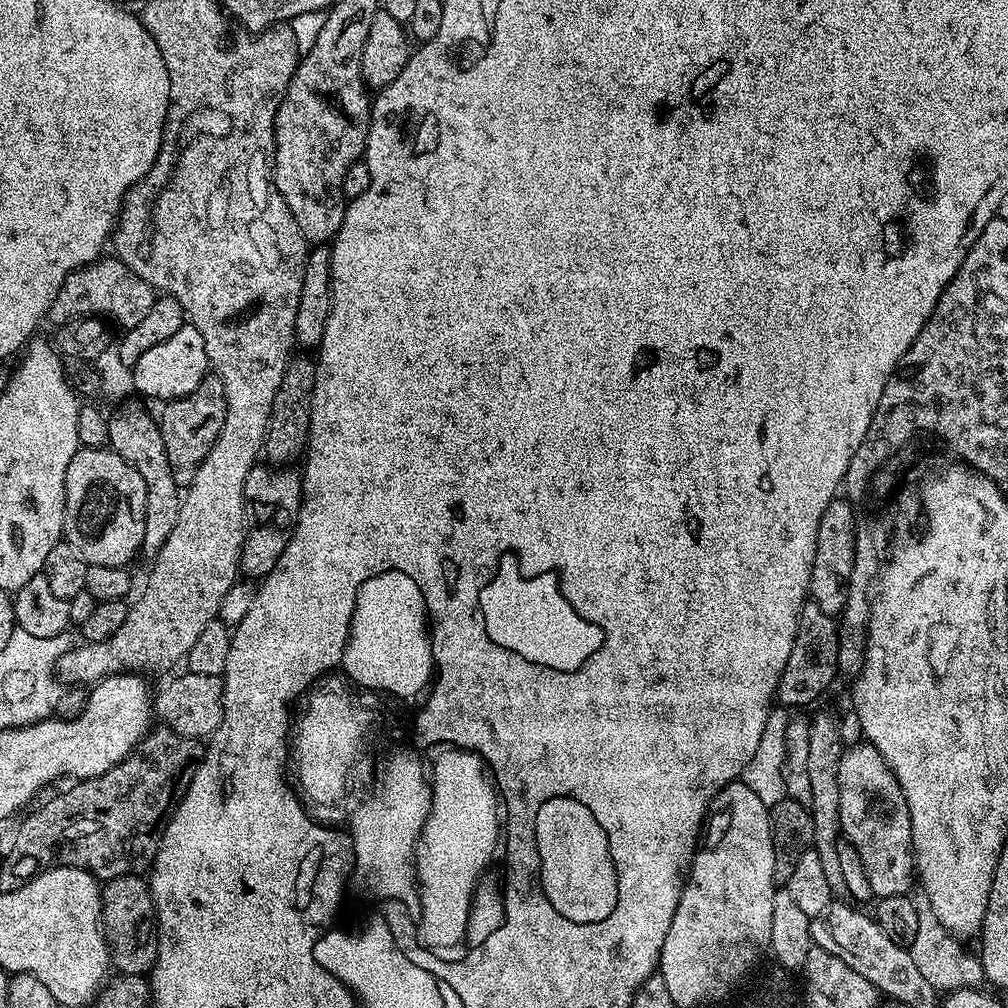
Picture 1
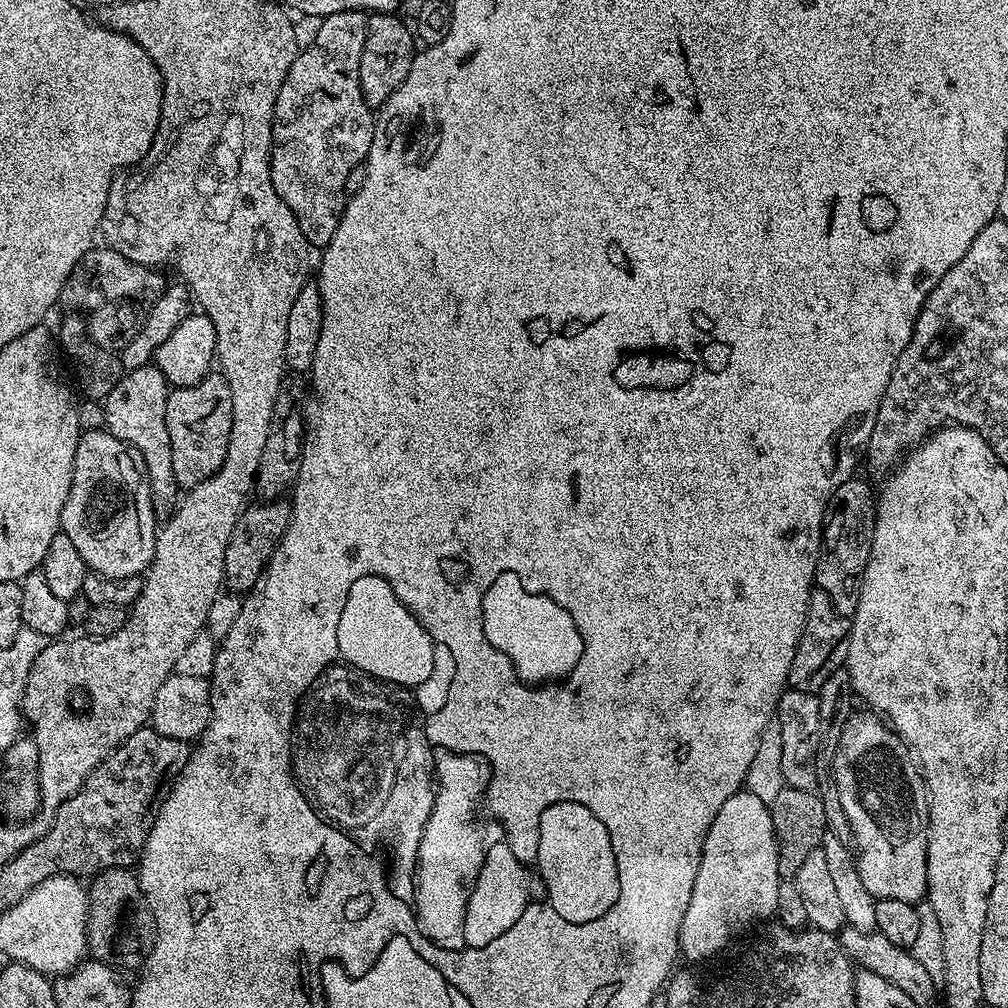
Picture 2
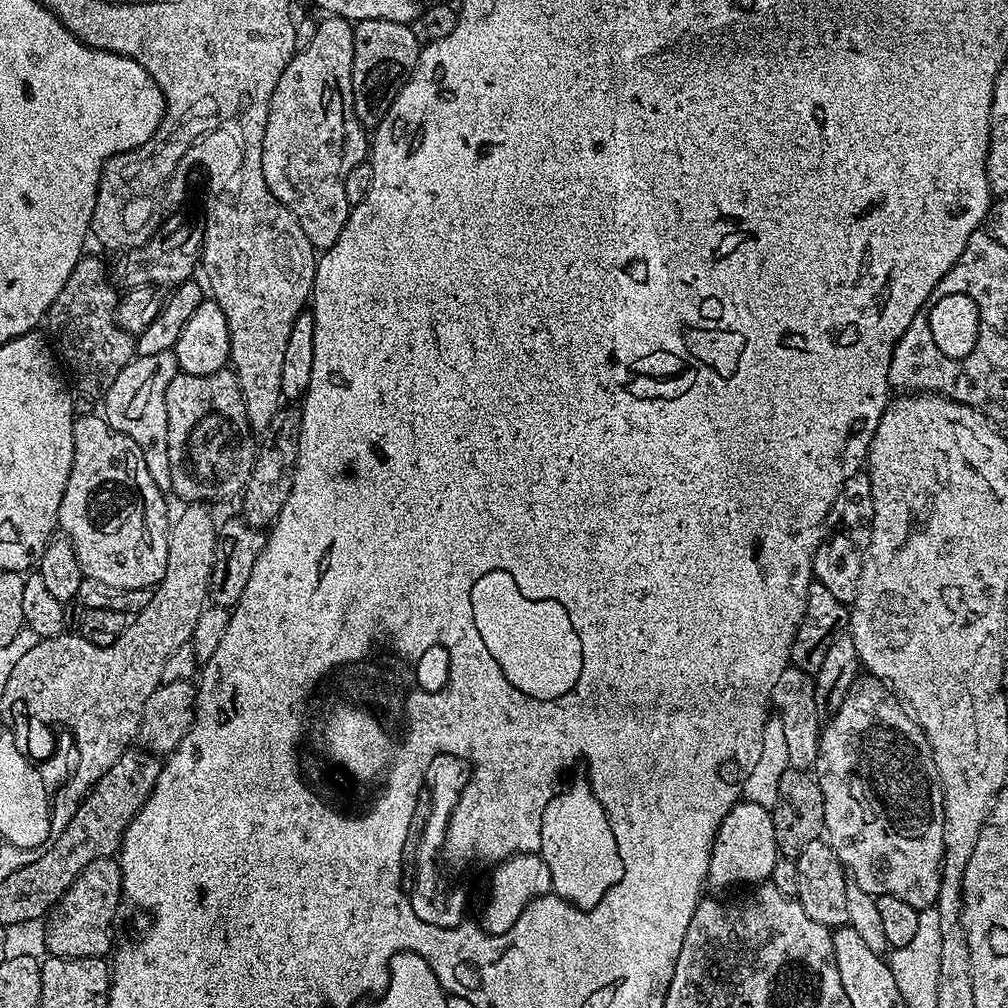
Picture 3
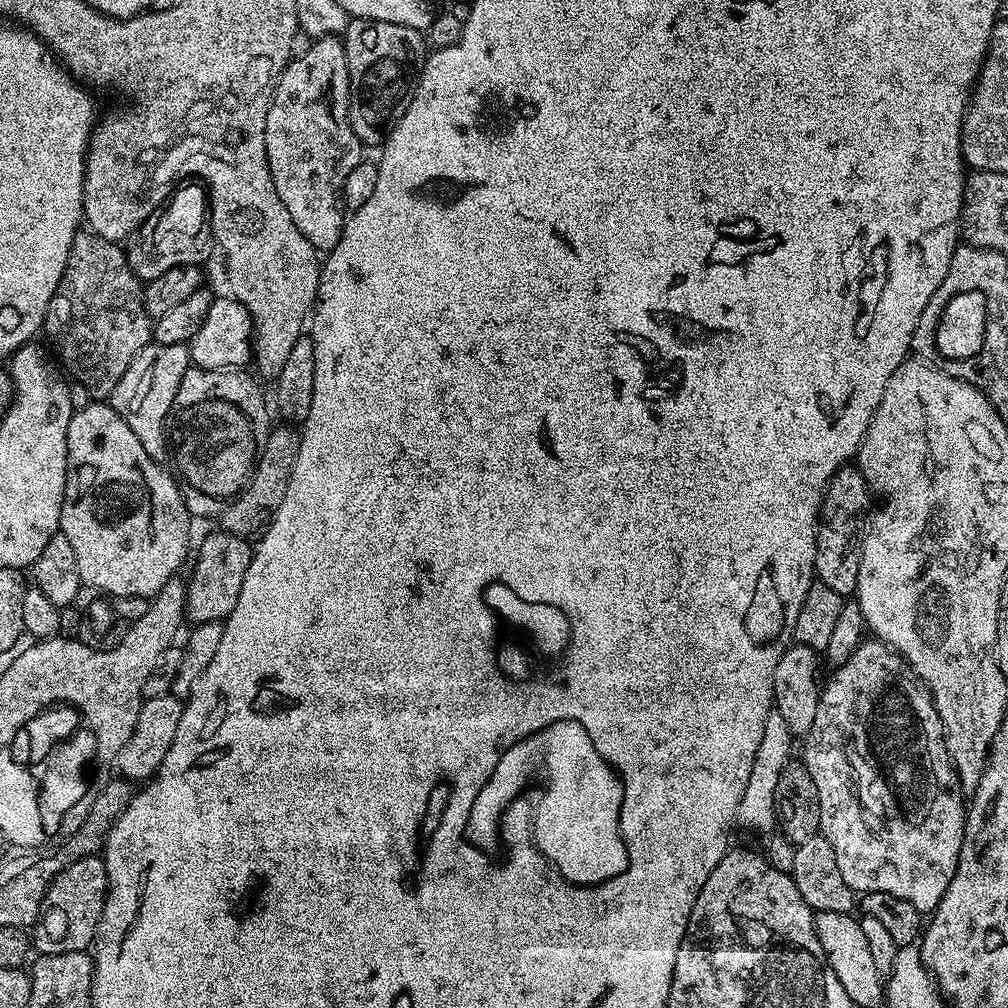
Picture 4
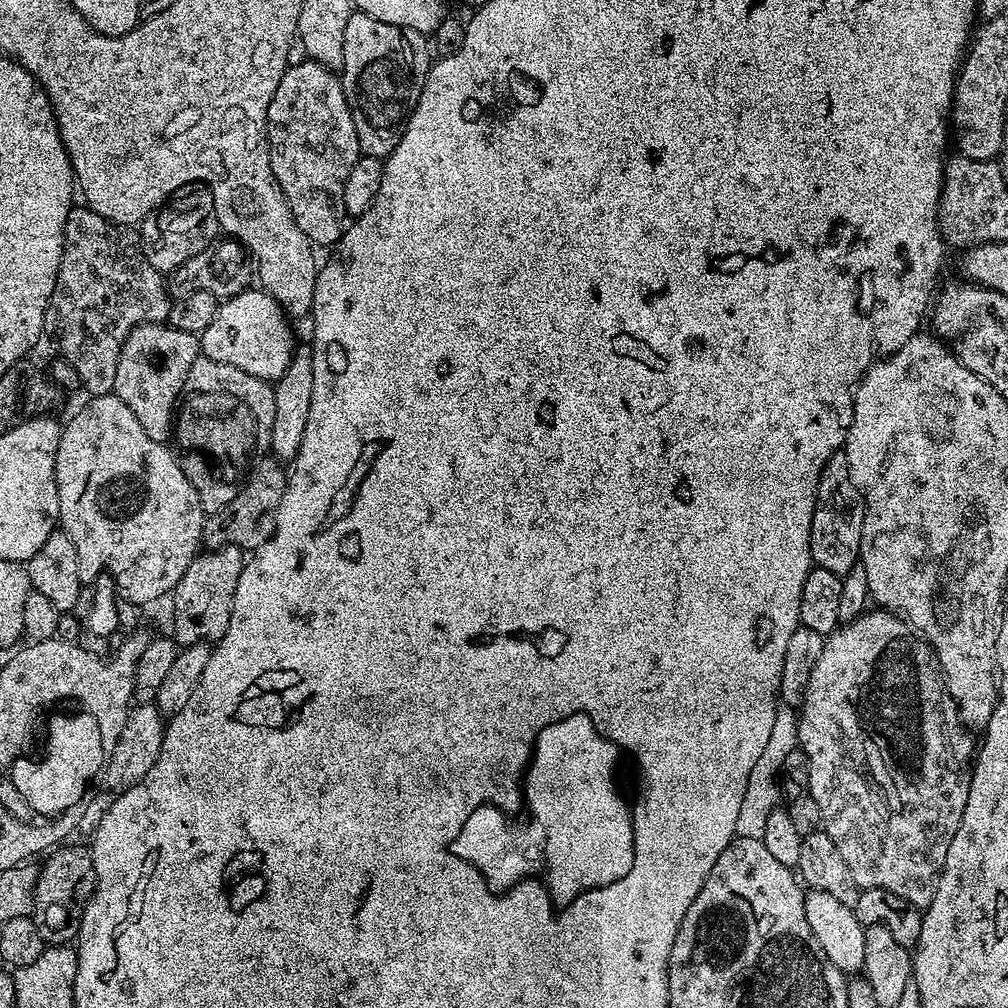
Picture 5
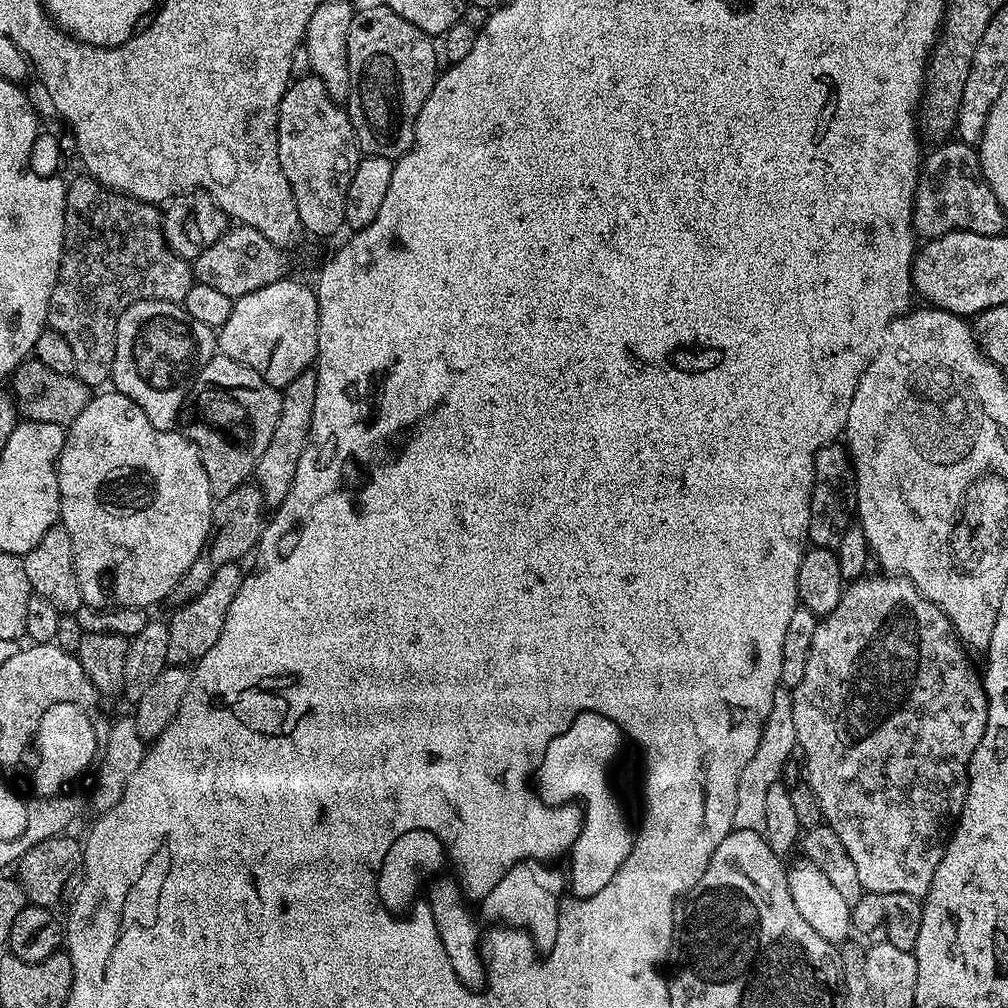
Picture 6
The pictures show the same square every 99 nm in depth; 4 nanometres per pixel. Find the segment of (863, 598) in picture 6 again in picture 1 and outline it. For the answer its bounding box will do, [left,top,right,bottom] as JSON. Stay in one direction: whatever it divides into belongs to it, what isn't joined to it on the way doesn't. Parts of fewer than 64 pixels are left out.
[838,743,914,897]

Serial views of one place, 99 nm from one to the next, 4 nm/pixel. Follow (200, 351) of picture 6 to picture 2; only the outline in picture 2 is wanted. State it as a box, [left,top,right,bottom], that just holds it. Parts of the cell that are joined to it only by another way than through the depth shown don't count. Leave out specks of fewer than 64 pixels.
[102,362,182,518]

